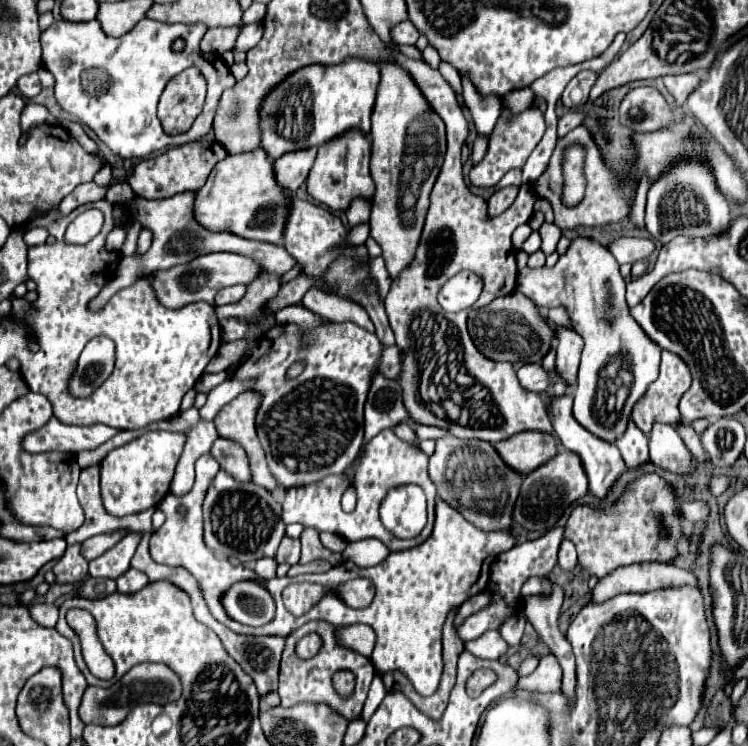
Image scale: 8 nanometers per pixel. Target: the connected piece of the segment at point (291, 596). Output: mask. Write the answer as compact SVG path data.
M290 584L284 590L284 604L294 616L302 616L310 610L314 602L318 602L324 594L324 588L318 584Z

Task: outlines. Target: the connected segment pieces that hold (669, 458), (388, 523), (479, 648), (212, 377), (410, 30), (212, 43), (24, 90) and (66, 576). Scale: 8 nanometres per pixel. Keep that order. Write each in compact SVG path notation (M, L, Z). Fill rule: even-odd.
M656 422L648 434L650 460L664 470L686 476L694 470L694 460L690 450L684 446L682 438L668 424Z
M402 484L388 490L380 504L380 520L396 538L416 538L426 526L426 496L420 486Z
M488 630L480 638L476 638L472 642L466 642L466 650L472 652L474 656L478 656L478 658L496 660L496 658L502 658L506 654L508 644L496 630Z
M206 372L206 374L196 382L198 386L194 386L194 388L196 388L196 394L208 394L214 386L222 384L224 380L226 380L226 372L216 372L216 374Z
M410 20L400 22L398 26L392 28L392 38L396 44L416 44L418 36L420 36L420 32L416 30L416 26Z
M210 28L204 38L200 48L204 52L214 52L214 54L224 54L228 50L232 50L236 36L240 34L240 30L236 28Z
M26 74L26 76L20 76L18 82L16 82L16 88L22 96L26 98L34 98L38 92L40 92L40 80L38 80L38 74Z
M68 546L52 572L56 574L56 584L76 584L88 578L88 560L80 554L80 546Z

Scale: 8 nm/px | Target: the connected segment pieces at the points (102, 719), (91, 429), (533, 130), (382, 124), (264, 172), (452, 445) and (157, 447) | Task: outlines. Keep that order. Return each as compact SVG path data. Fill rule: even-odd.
M138 664L132 668L120 684L114 684L112 688L104 690L98 686L88 686L84 690L82 702L80 702L80 718L84 724L100 724L100 726L114 726L116 722L122 722L126 714L132 710L132 706L140 702L158 702L166 704L180 696L180 678L164 664Z
M52 418L44 428L28 434L24 438L24 450L36 452L72 452L80 450L96 450L106 440L114 438L120 430L106 424L92 426L64 426L56 418Z
M534 104L526 108L520 114L512 114L510 110L502 110L492 134L490 134L490 144L486 156L472 168L470 172L470 182L480 188L492 188L500 182L500 178L510 170L510 168L522 168L536 144L545 133L545 120L543 113Z
M380 62L380 84L372 112L372 162L370 174L376 184L370 216L370 236L382 246L382 258L392 278L398 278L414 260L420 244L432 186L442 170L446 132L442 118L424 98L414 78L400 64Z
M256 148L252 152L228 154L214 166L208 182L198 190L194 214L200 224L208 226L208 230L224 230L240 234L242 238L280 244L290 216L290 206L292 196L278 184L274 160L264 148Z
M454 436L438 438L436 452L430 458L430 480L438 488L438 496L484 532L512 530L512 512L524 480L524 474L506 466L496 448L484 440L460 440Z
M146 432L144 436L136 438L128 446L120 446L112 454L108 454L108 458L100 462L100 489L106 511L112 516L128 516L128 514L138 514L148 508L154 508L170 488L174 466L180 458L182 446L184 446L182 434Z

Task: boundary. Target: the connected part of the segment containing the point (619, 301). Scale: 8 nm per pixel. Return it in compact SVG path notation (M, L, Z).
M576 236L552 268L522 268L516 282L516 290L536 306L566 308L574 330L584 338L574 390L574 418L606 442L614 442L624 434L632 406L660 372L662 348L630 316L624 286L616 258L606 246L588 236Z

